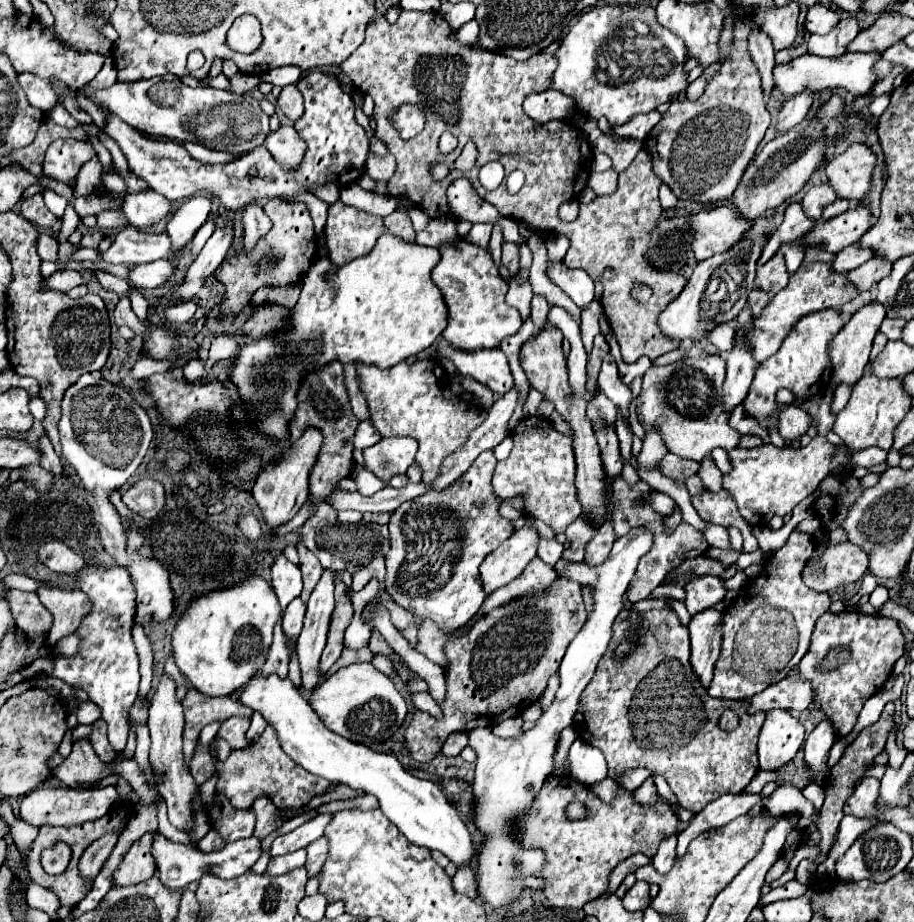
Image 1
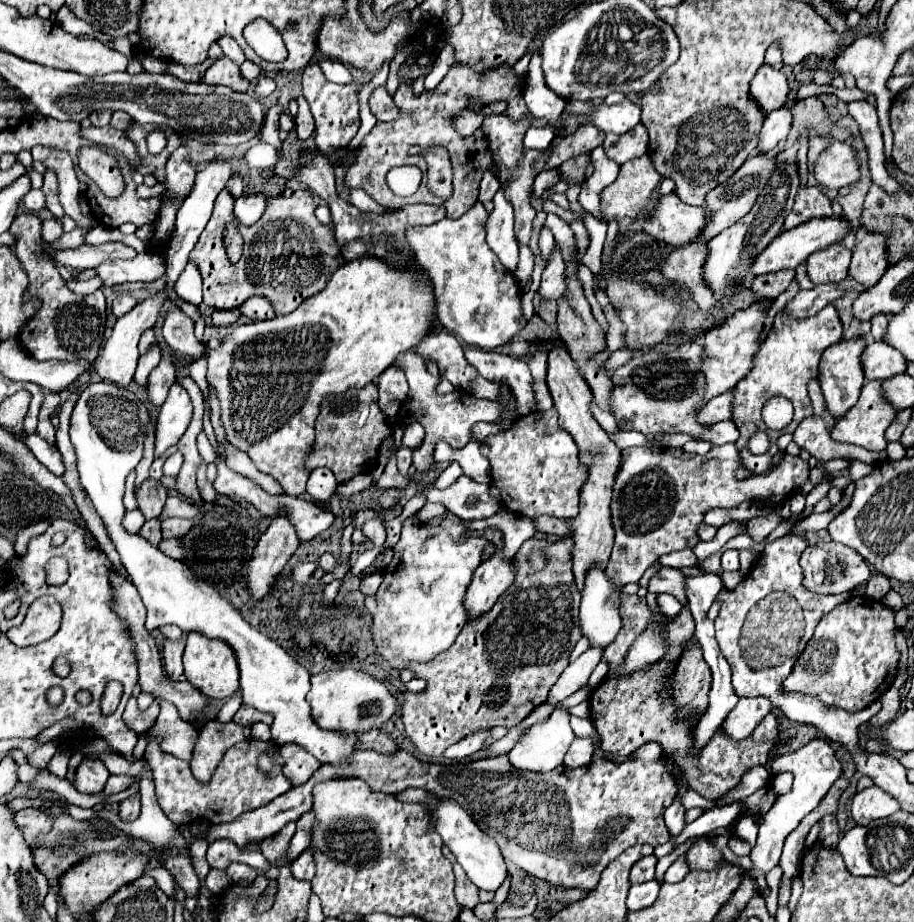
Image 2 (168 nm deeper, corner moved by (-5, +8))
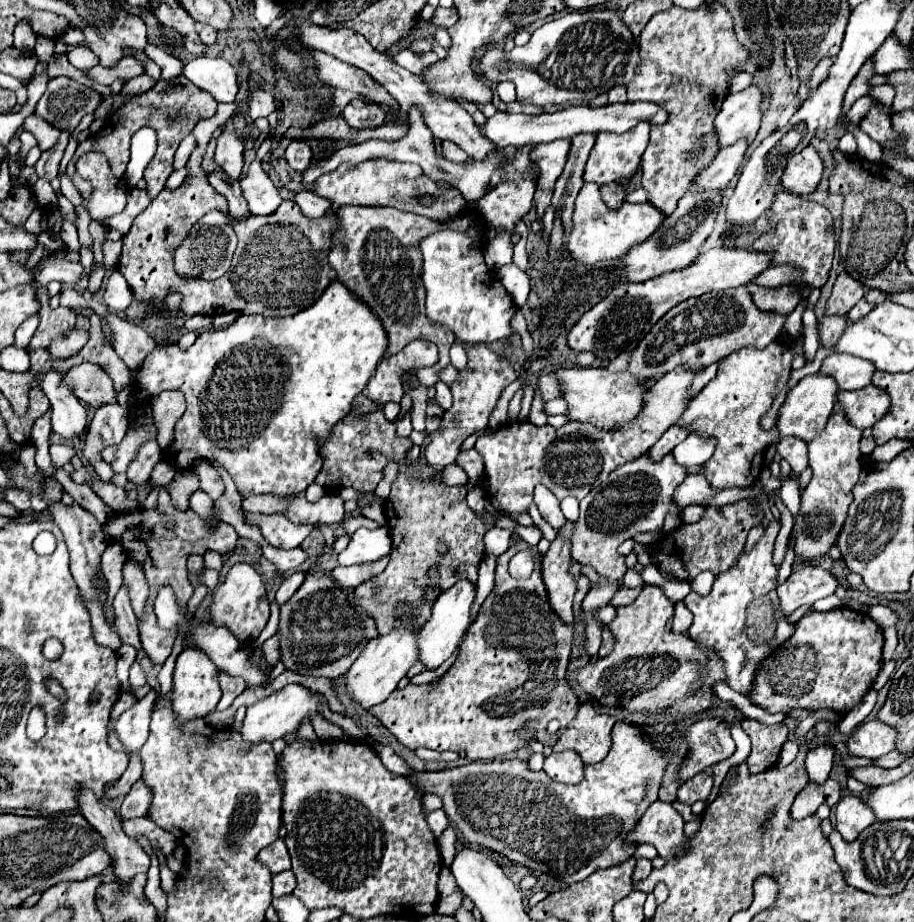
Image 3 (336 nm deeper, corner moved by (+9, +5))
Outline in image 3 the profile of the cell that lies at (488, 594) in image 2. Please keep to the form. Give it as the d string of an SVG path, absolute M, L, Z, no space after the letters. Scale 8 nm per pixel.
M468 579L458 581L438 597L438 603L434 603L434 609L432 609L432 619L422 627L422 633L420 633L420 661L426 665L426 669L440 667L454 653L466 629L470 627L474 599L476 599L476 585Z

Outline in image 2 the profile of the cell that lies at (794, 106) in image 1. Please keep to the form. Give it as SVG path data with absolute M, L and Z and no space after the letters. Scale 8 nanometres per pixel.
M790 106L770 112L770 114L764 118L764 124L762 124L762 130L760 130L760 136L758 136L758 138L760 138L760 142L758 142L758 146L756 146L758 154L766 154L766 152L770 152L772 148L776 148L776 146L788 136L790 126L792 126Z

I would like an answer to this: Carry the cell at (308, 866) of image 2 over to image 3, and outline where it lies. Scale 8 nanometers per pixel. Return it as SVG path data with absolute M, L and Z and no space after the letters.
M290 869L272 875L272 895L274 897L288 895L288 893L294 891L294 887L296 887L296 877L294 877L294 873Z

